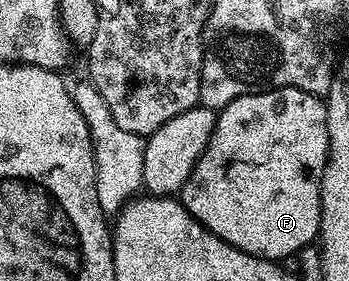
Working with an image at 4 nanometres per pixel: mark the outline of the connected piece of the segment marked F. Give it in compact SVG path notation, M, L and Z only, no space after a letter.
M277 87L274 91L258 91L256 95L242 95L229 105L225 105L215 116L215 128L189 177L177 198L184 209L197 220L202 227L209 229L218 239L241 249L258 259L281 261L290 255L298 255L303 247L310 247L318 240L319 222L321 221L321 181L327 164L329 133L327 132L327 104L320 96L310 95L296 87Z

